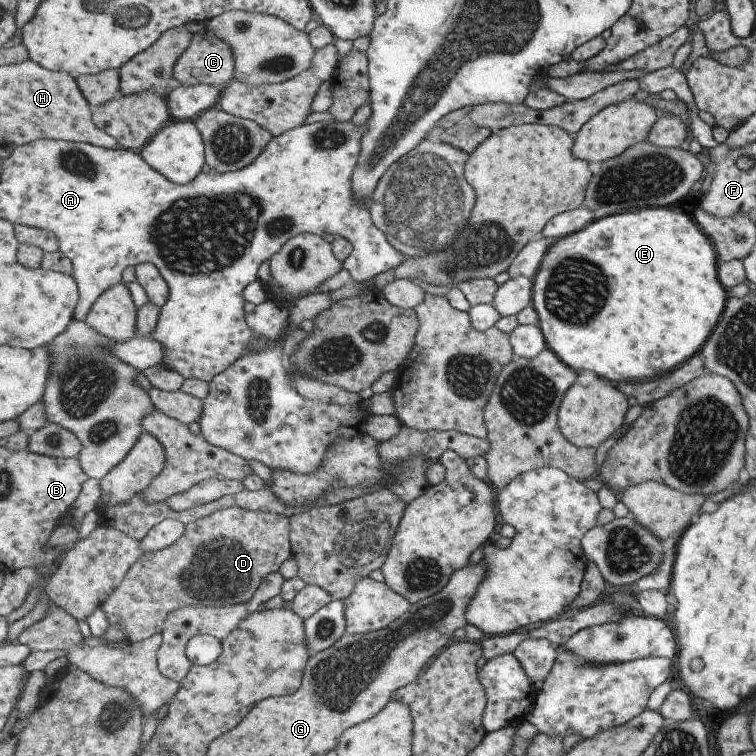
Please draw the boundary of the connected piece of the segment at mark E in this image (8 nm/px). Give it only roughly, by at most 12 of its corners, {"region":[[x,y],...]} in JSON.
{"region":[[678,207],[549,247],[548,348],[612,383],[699,352],[728,294]]}

